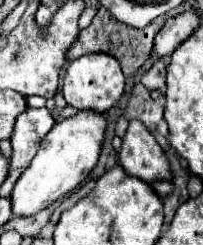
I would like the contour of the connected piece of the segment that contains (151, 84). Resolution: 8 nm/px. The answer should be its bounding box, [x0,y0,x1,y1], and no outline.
[140,60,166,90]

